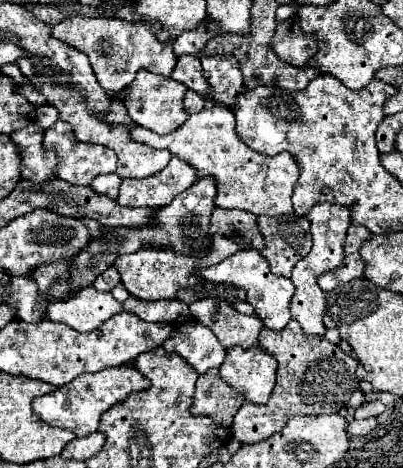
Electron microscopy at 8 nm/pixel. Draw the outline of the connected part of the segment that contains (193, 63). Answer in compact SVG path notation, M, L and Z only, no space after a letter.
M182 55L182 57L178 57L178 63L176 63L176 67L174 67L172 77L174 77L178 83L186 85L188 89L192 89L192 91L196 91L196 93L200 93L200 95L204 95L204 93L210 89L210 87L206 85L206 79L202 77L200 59L194 57L194 55Z

